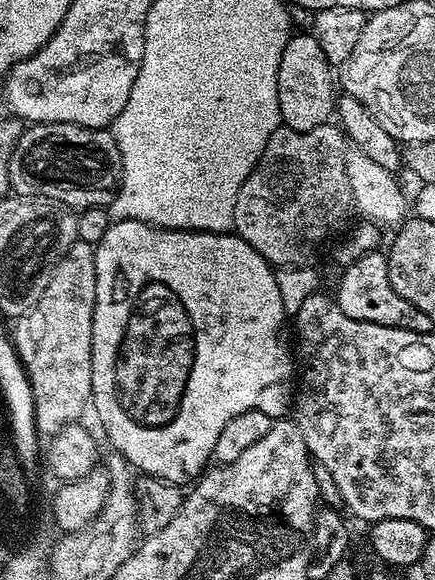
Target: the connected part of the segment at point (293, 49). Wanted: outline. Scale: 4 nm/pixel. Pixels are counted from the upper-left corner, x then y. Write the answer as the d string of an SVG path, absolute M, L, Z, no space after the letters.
M308 31L289 36L282 51L282 63L278 63L278 107L281 122L294 131L314 131L314 127L329 124L337 100L334 66L326 59L322 47L318 47L318 39Z

